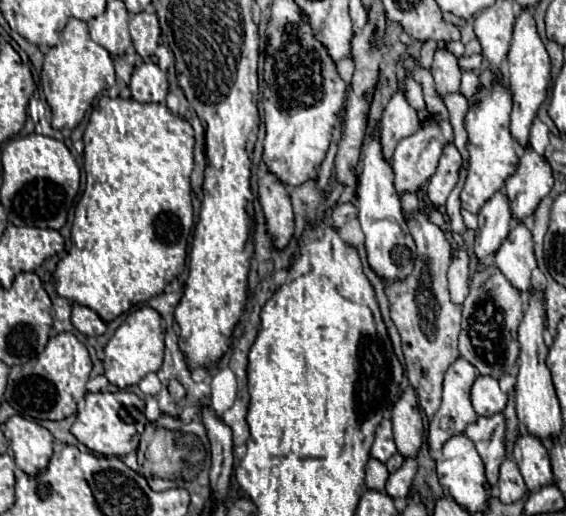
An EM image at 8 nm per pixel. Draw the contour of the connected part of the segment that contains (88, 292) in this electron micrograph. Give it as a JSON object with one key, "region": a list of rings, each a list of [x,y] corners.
{"region":[[[103,96],[95,110],[91,112],[89,124],[85,128],[83,134],[83,142],[85,142],[85,176],[87,176],[87,186],[75,206],[75,220],[73,220],[73,230],[71,230],[71,240],[73,240],[73,248],[69,250],[69,254],[59,260],[57,270],[55,270],[55,282],[57,282],[57,294],[83,304],[91,310],[95,310],[99,314],[99,318],[103,322],[111,322],[117,316],[121,316],[123,312],[129,312],[133,306],[147,302],[153,296],[159,296],[163,292],[163,288],[181,274],[183,266],[185,266],[185,256],[187,256],[187,238],[193,226],[193,206],[191,206],[191,184],[189,184],[189,176],[193,172],[193,128],[191,124],[181,118],[179,114],[173,114],[165,104],[139,104],[137,100],[129,98],[129,100],[121,100],[121,98],[107,98]]]}

